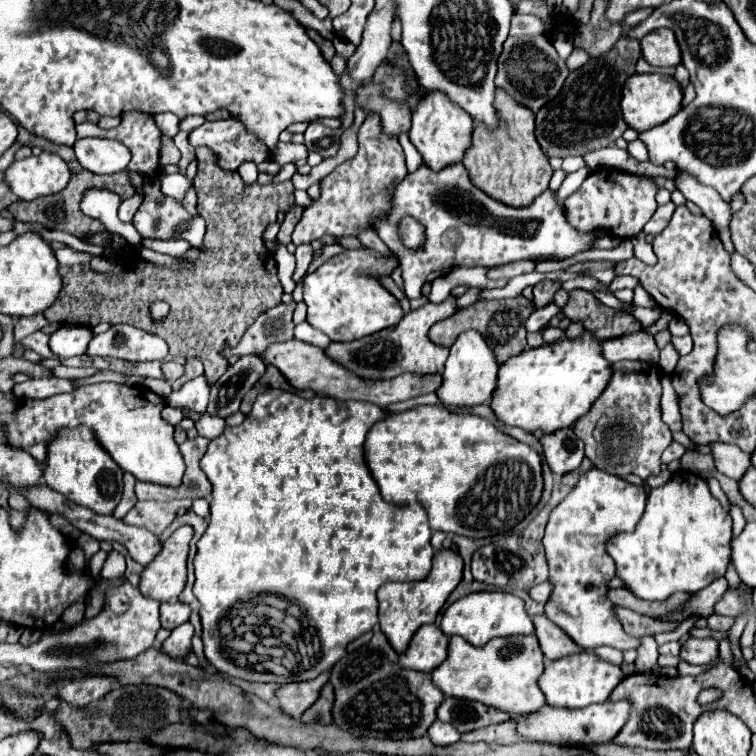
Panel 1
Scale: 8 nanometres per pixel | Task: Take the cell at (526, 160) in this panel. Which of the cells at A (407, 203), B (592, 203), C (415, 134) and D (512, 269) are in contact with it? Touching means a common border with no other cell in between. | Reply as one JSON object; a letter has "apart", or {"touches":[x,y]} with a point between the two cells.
{"A":{"touches":[494,198]},"B":"apart","C":{"touches":[470,142]},"D":"apart"}

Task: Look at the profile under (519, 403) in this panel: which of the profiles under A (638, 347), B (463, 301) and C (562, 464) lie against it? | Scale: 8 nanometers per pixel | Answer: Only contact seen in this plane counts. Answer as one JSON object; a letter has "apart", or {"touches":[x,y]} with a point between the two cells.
{"A":{"touches":[604,355]},"B":"apart","C":{"touches":[556,430]}}

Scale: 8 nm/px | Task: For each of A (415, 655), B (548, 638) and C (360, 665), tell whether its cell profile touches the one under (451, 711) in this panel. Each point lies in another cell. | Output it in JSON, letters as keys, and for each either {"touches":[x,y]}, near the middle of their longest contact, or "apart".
{"A":"apart","B":"apart","C":{"touches":[438,707]}}

